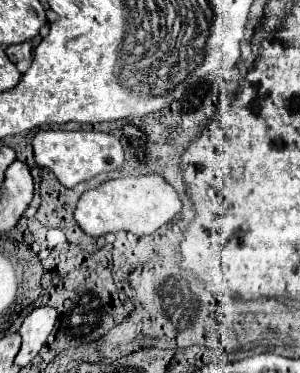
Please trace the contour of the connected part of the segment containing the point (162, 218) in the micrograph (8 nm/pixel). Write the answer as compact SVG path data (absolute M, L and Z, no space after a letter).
M144 174L106 180L100 186L86 190L78 200L74 218L80 228L94 238L118 230L134 230L138 236L144 236L168 224L180 210L182 200L178 192L166 182L166 178L162 174Z

